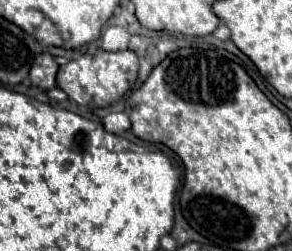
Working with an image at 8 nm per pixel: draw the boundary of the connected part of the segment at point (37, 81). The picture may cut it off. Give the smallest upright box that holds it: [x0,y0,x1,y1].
[29,53,57,89]

